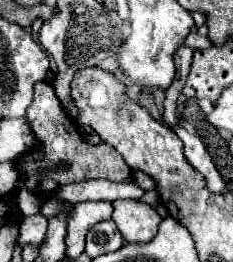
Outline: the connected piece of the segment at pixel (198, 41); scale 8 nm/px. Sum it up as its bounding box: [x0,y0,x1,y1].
[185,33,213,49]

